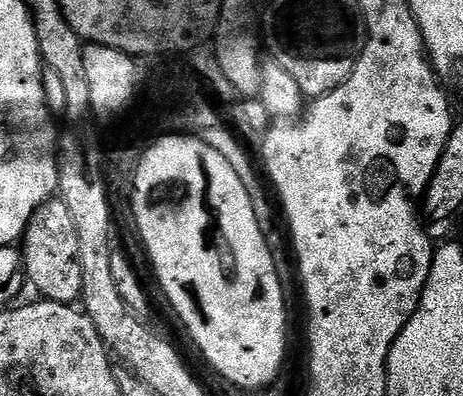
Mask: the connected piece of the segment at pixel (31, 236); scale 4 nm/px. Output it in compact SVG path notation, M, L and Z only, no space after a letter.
M50 199L30 219L28 230L22 238L22 260L24 276L29 286L37 289L39 296L45 301L70 305L81 300L82 263L78 259L78 230L74 227L74 215L70 215L70 207L59 199Z

